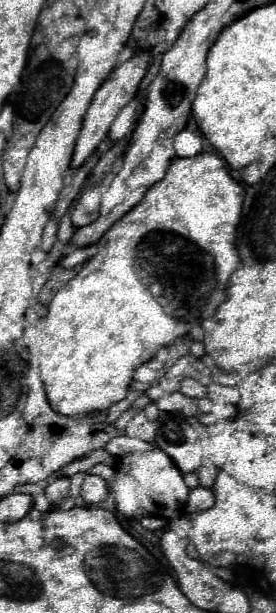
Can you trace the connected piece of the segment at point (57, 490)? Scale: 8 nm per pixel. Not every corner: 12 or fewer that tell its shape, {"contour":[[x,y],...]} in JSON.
{"contour":[[53,477],[45,487],[51,505],[69,497],[69,479]]}

